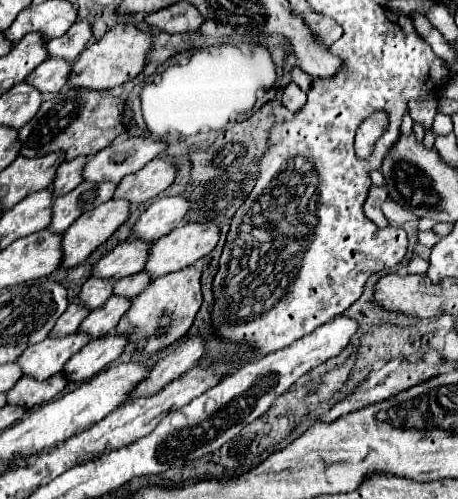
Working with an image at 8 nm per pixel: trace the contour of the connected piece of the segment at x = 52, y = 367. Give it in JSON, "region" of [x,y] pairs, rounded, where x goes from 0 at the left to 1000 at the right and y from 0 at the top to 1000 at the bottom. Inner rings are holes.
{"region":[[[153,669],[140,677],[100,677],[83,689],[70,689],[48,705],[48,713],[35,721],[52,754],[66,754],[74,762],[105,762],[109,754],[127,749],[135,733],[153,721],[157,709],[166,709],[179,693],[188,693],[201,677],[179,669]]]}

